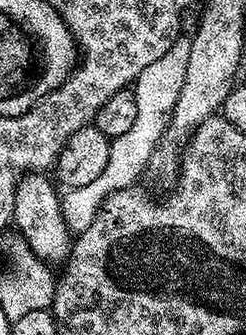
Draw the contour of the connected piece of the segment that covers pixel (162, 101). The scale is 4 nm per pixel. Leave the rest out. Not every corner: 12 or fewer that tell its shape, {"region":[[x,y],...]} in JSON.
{"region":[[177,40],[134,82],[138,115],[94,183],[61,196],[74,235],[133,188],[168,130],[186,75]]}

